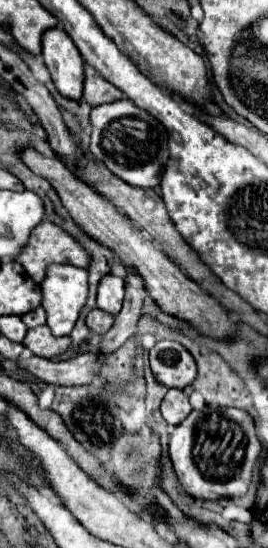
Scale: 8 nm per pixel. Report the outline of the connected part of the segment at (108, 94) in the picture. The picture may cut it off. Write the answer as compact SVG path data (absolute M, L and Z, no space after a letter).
M85 65L85 85L83 85L83 99L95 107L103 103L111 103L121 99L123 93L111 85L107 79L103 79L91 65Z

